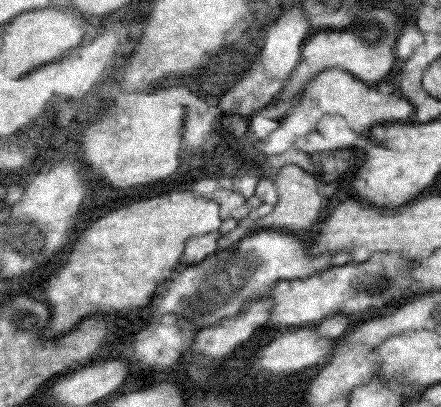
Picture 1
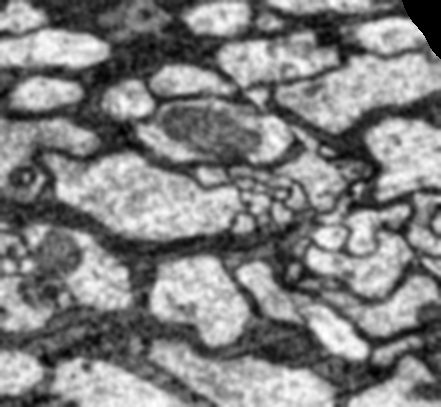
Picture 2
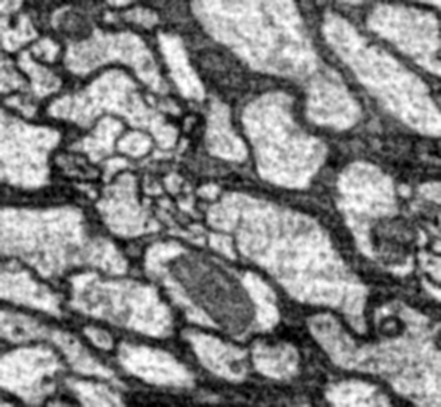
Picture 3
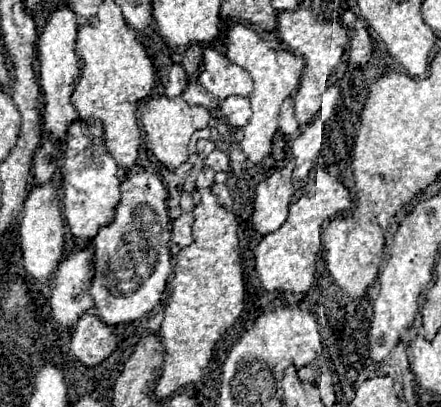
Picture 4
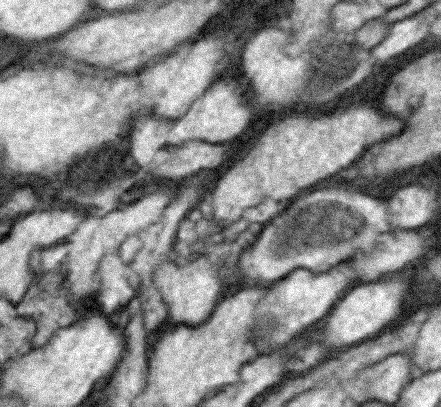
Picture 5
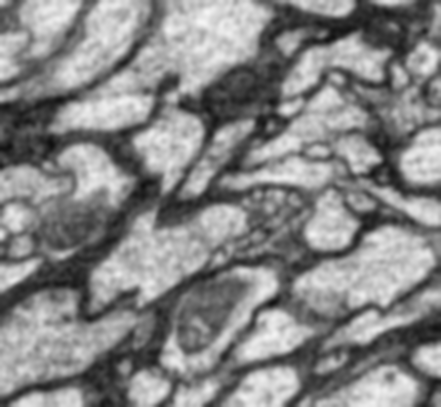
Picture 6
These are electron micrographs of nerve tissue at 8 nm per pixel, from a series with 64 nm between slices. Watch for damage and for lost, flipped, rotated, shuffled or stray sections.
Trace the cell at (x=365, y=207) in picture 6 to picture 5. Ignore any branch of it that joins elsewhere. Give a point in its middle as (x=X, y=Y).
(x=151, y=299)

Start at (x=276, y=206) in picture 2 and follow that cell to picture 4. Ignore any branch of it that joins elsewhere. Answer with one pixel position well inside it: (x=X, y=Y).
(x=218, y=162)

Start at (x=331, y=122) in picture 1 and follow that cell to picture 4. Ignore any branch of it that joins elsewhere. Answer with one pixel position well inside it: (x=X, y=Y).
(x=219, y=77)

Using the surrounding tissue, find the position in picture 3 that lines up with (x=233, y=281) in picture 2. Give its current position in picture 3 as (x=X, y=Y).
(x=248, y=143)

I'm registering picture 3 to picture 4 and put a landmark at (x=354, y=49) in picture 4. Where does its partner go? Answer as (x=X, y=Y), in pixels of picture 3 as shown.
(x=144, y=27)

